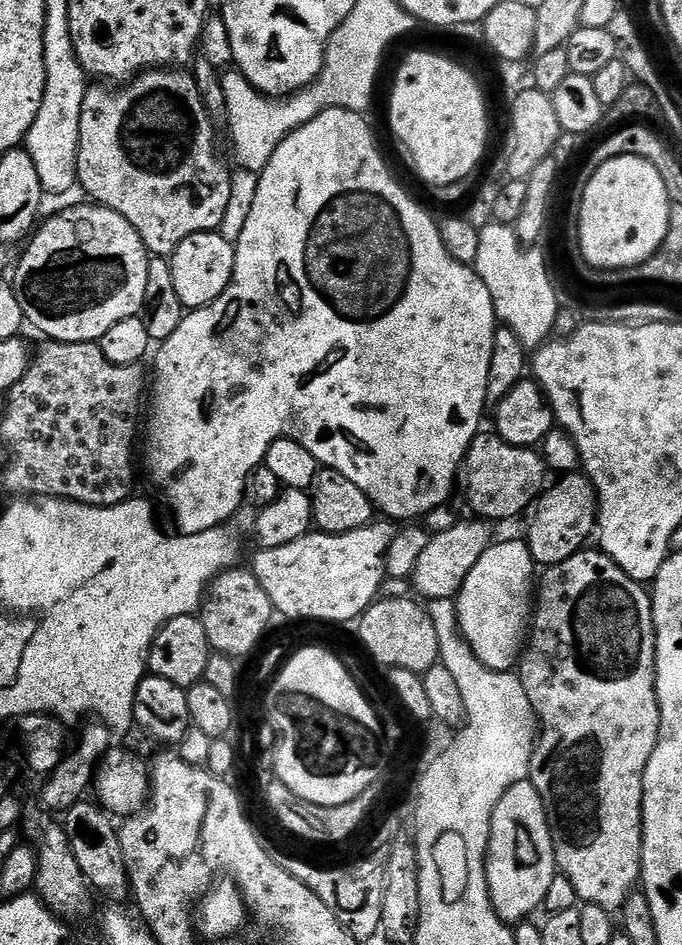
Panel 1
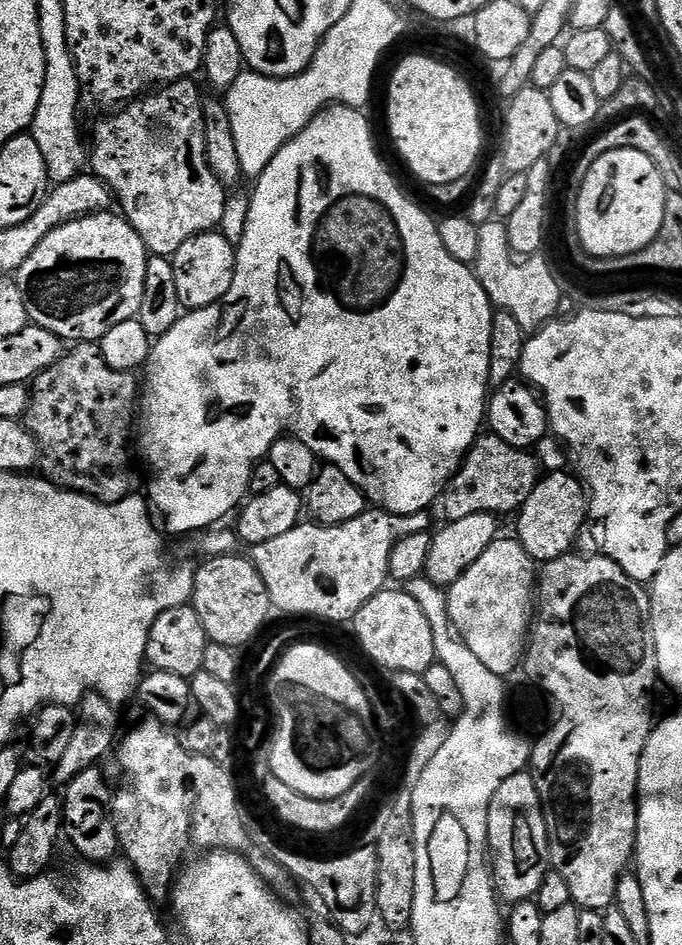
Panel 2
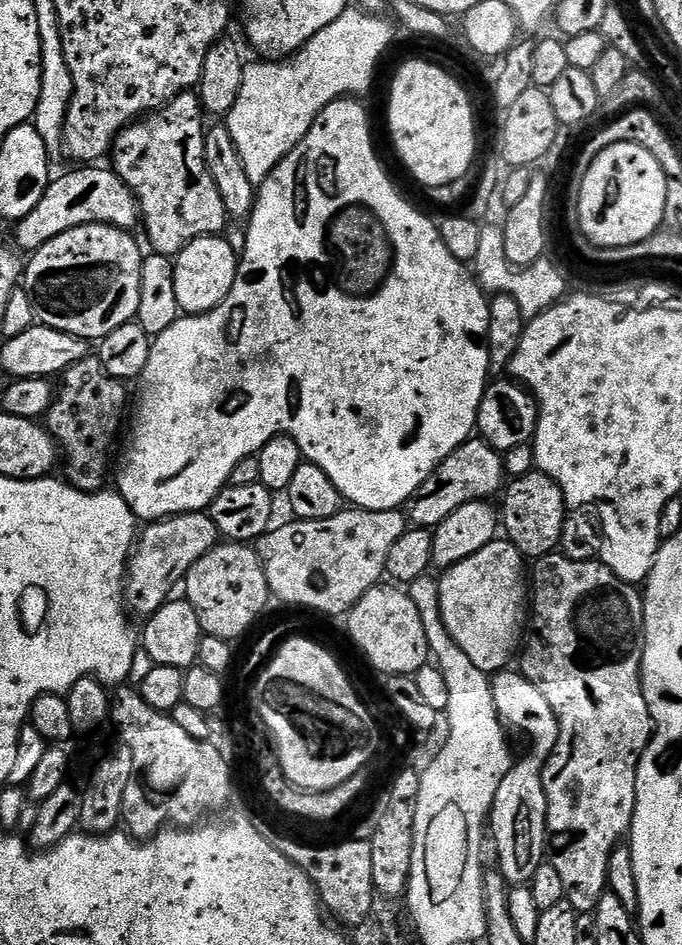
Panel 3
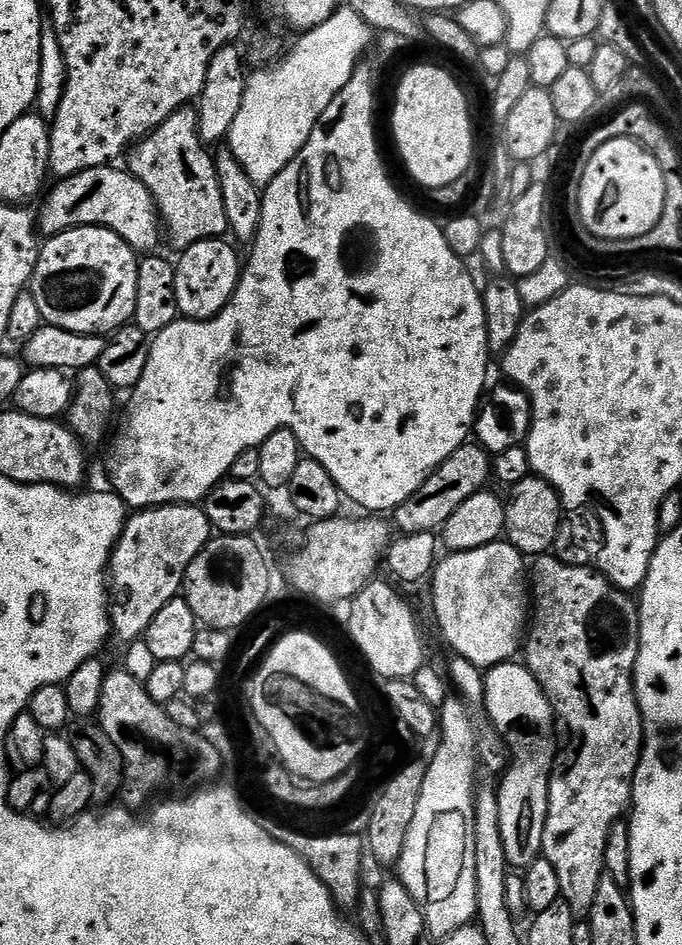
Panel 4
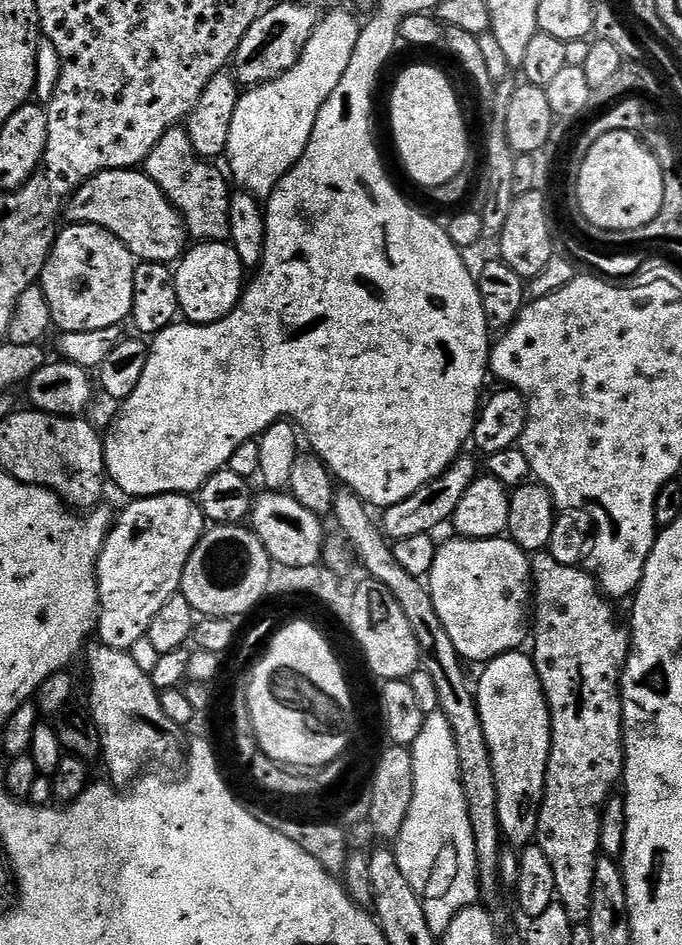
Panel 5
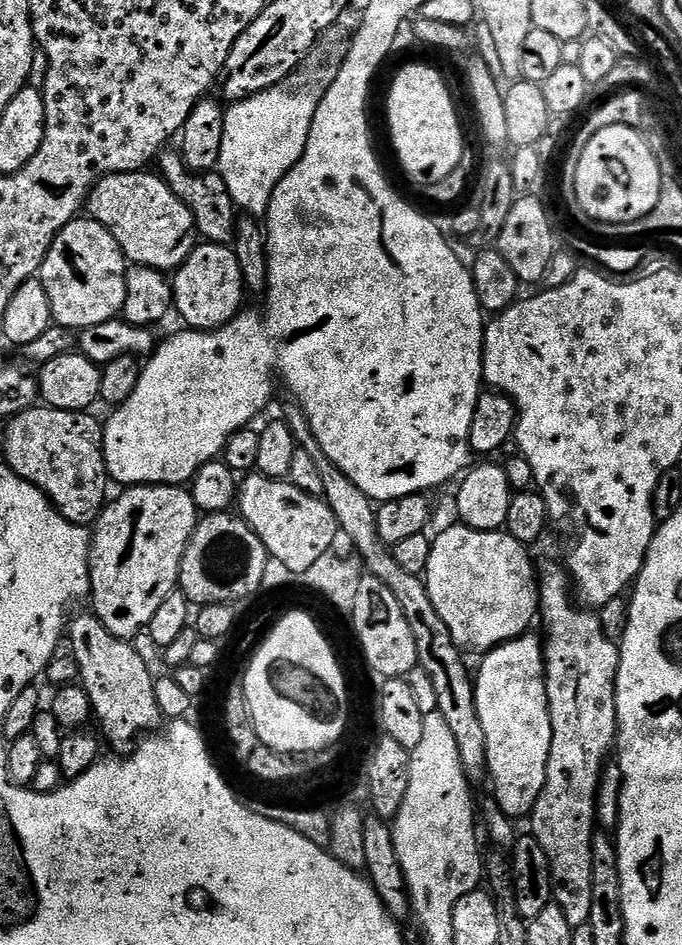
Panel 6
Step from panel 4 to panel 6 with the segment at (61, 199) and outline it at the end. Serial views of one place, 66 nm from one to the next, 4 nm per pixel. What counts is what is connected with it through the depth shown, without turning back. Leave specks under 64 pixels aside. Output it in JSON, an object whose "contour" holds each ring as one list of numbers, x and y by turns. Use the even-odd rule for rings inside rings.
{"contour":[[152,170,139,172,119,172,104,176,89,194,86,212,98,221,118,242,124,251,125,260,141,268,156,268,168,274,186,262,198,243,194,214,174,194,174,190,164,181,163,175]]}

